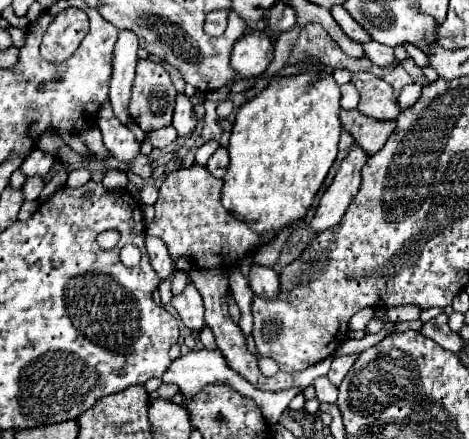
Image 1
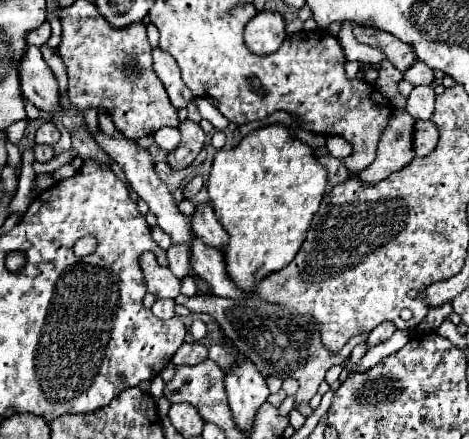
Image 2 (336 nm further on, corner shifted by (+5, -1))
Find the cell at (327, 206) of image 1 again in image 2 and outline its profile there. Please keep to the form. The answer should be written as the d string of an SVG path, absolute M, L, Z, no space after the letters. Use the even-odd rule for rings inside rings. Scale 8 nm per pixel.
M394 109L389 120L389 126L385 128L375 162L359 174L363 182L379 182L391 176L393 172L401 170L403 166L409 166L409 162L415 158L411 150L411 130L415 128L415 120L404 109Z

